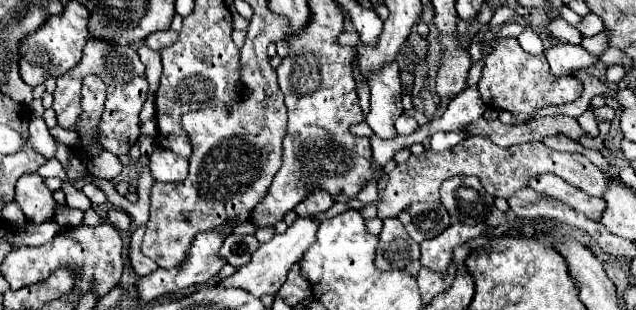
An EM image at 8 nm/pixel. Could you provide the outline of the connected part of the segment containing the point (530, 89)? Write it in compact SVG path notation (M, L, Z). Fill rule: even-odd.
M514 45L512 57L502 57L502 59L498 57L498 61L492 67L484 67L482 79L478 83L478 91L482 95L482 101L490 109L508 111L518 119L518 123L526 123L532 119L532 113L536 109L542 109L548 105L564 105L580 97L582 83L570 75L554 77L550 73L550 67L544 55L540 55L538 59L534 55L528 55L528 63L520 63L520 59L524 61L524 53L518 45ZM536 61L538 61L538 71L536 71Z

